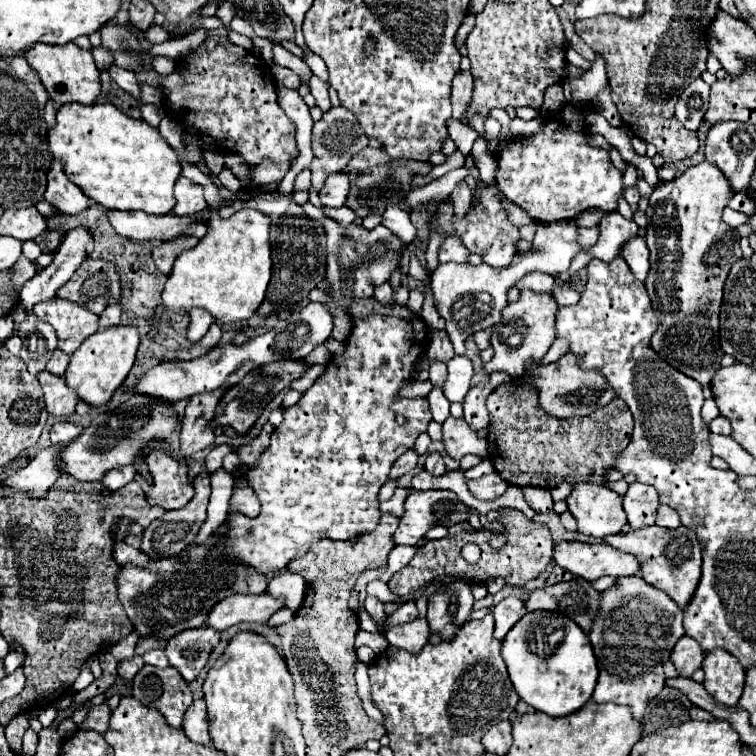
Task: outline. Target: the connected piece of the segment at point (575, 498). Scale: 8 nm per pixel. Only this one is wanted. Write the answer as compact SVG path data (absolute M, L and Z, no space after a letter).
M578 482L566 502L582 534L604 538L612 532L622 532L626 526L622 496L606 486Z

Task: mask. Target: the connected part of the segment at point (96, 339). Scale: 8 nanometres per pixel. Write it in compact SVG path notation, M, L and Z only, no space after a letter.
M134 326L100 328L96 336L88 336L88 340L84 340L84 344L80 344L80 348L70 356L70 366L68 372L64 374L68 388L72 388L90 406L106 404L112 398L114 390L128 376L134 364L138 344L140 344L140 334Z

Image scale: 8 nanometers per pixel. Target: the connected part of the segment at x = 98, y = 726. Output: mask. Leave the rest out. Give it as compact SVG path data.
M98 704L92 710L88 710L84 722L78 724L78 730L96 730L100 734L104 734L104 730L108 728L108 716L110 716L110 708L106 704Z

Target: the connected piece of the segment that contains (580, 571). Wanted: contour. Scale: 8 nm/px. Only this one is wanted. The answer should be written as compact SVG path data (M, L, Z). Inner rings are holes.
M560 542L554 548L554 560L564 570L584 580L598 580L602 576L632 576L638 574L640 562L626 552L608 544Z

